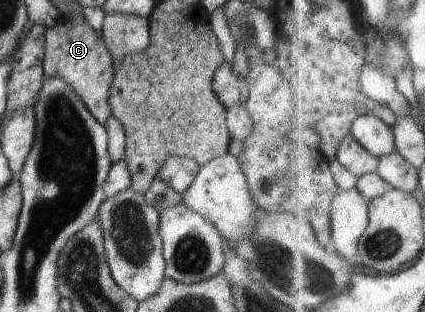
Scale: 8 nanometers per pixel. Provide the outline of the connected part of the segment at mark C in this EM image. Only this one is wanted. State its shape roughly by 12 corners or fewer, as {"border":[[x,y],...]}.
{"border":[[86,20],[44,33],[43,75],[105,125],[116,69]]}

